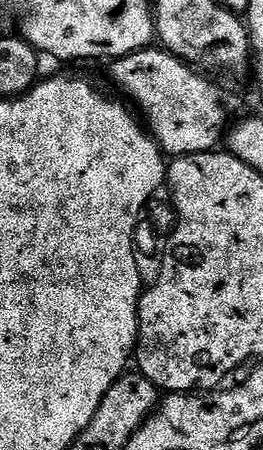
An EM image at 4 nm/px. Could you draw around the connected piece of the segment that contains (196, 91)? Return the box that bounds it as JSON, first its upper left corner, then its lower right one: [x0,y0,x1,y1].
[110,46,236,157]

